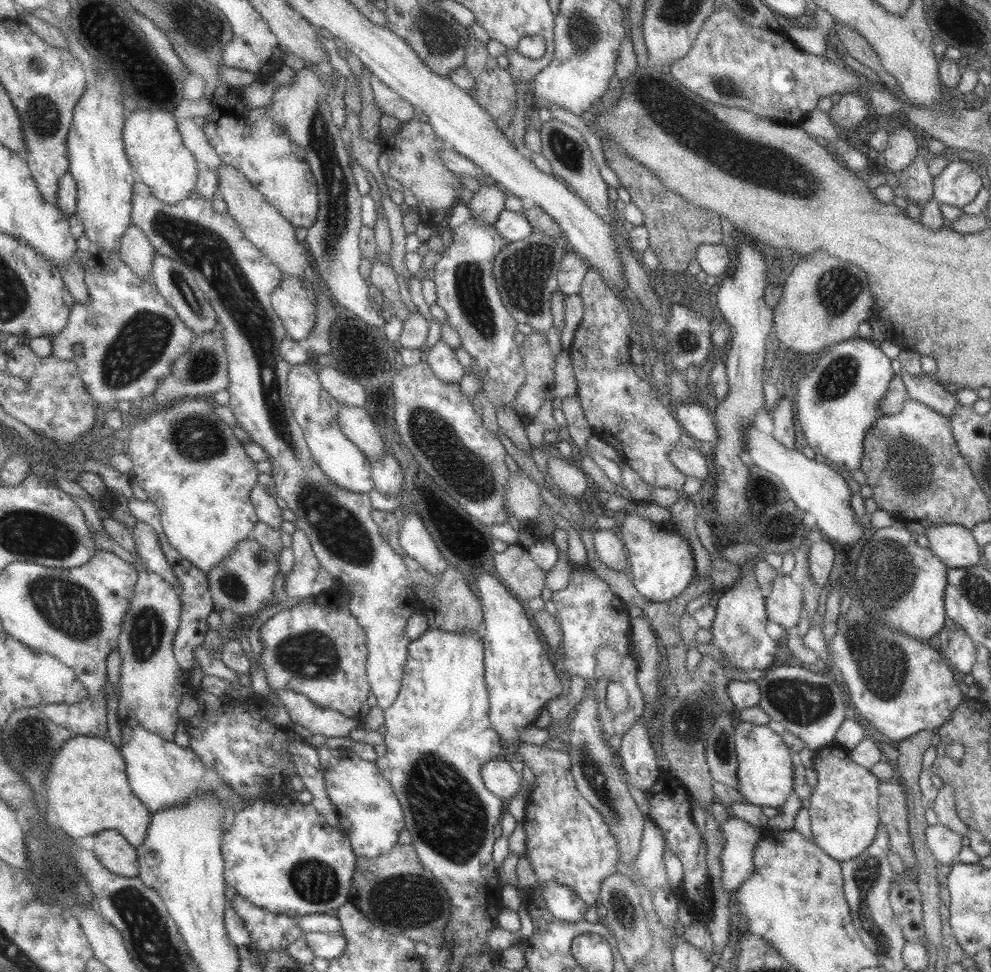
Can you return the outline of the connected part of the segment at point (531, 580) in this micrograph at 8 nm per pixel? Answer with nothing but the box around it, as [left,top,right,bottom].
[493,545,548,600]

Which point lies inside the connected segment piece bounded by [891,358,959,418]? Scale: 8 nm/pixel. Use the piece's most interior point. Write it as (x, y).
(924, 389)

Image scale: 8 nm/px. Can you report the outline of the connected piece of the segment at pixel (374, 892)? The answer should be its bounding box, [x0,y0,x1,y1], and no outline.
[350,843,452,948]

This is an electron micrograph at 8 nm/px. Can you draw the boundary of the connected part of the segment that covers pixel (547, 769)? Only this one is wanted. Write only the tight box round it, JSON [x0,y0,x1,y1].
[516,743,622,922]

